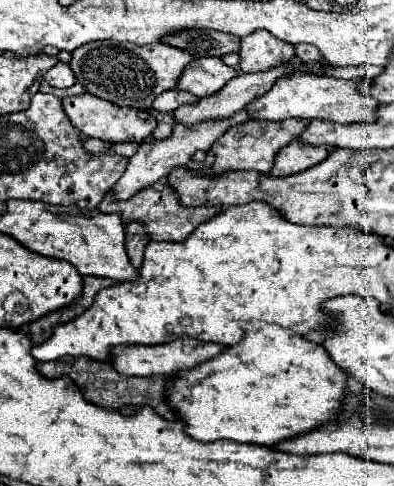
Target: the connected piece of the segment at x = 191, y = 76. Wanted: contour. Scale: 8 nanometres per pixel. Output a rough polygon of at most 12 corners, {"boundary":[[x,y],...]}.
{"boundary":[[217,57],[195,59],[177,89],[209,97],[237,75]]}

